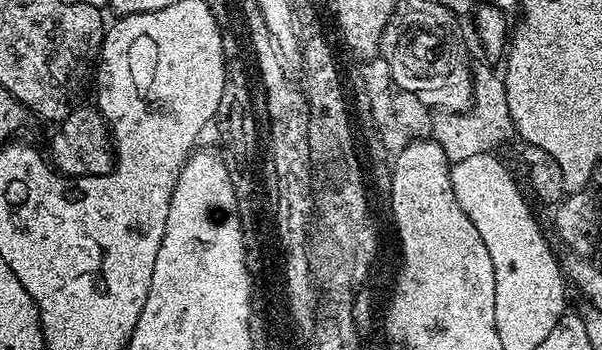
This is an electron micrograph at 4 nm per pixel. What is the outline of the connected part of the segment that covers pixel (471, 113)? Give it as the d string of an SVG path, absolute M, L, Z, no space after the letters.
M475 65L472 70L474 82L474 99L468 109L460 114L439 113L433 119L433 141L440 144L444 156L449 162L456 163L468 156L489 154L497 151L501 142L515 137L514 121L508 112L508 96L506 83L498 78L486 66Z

